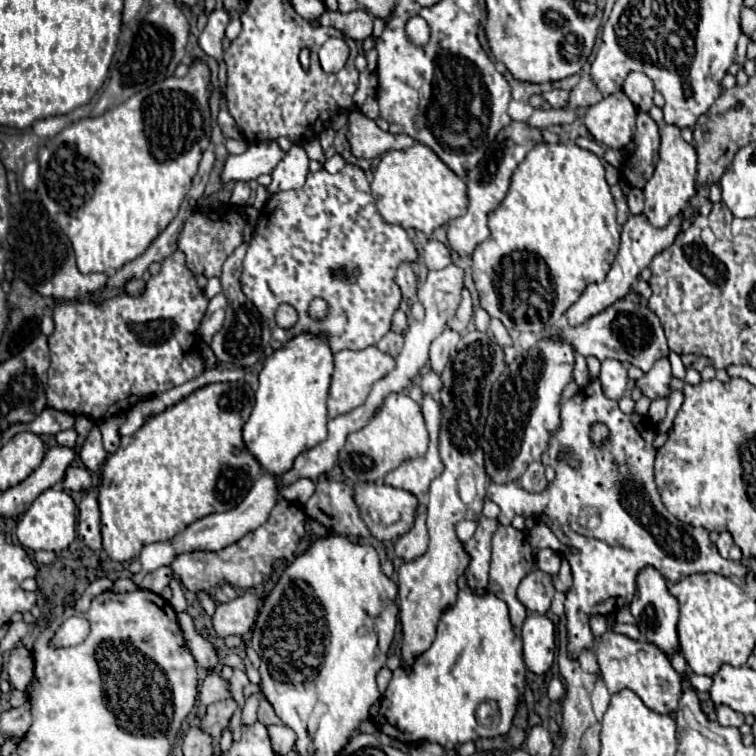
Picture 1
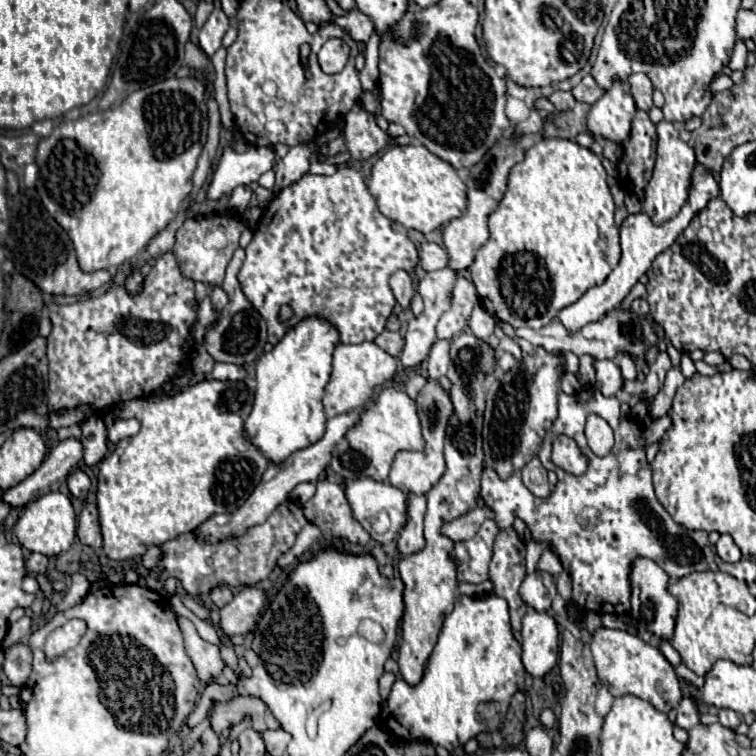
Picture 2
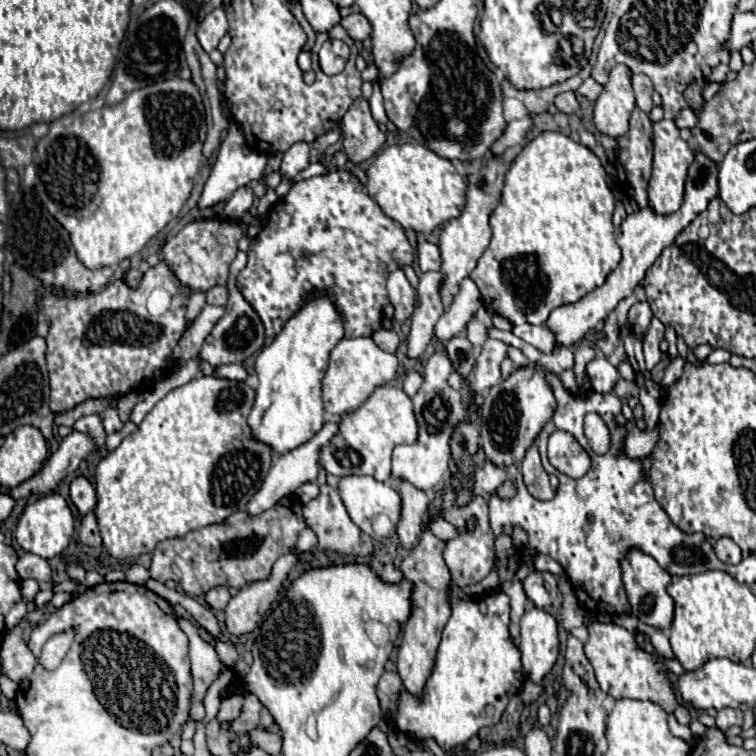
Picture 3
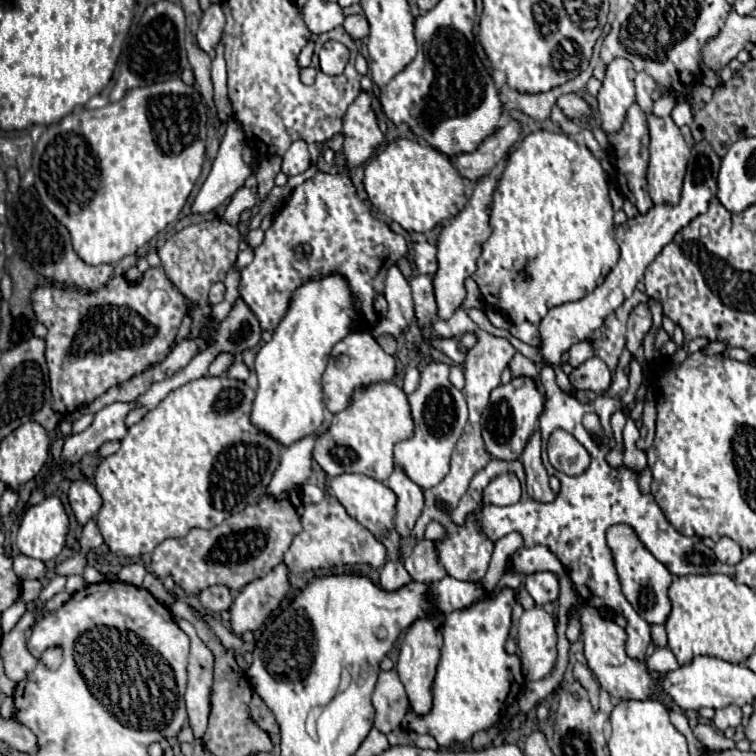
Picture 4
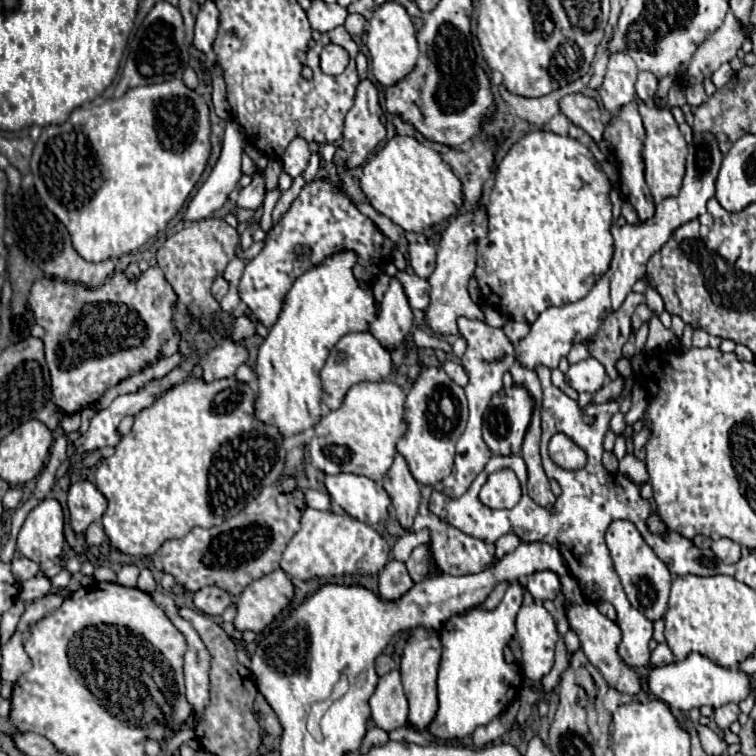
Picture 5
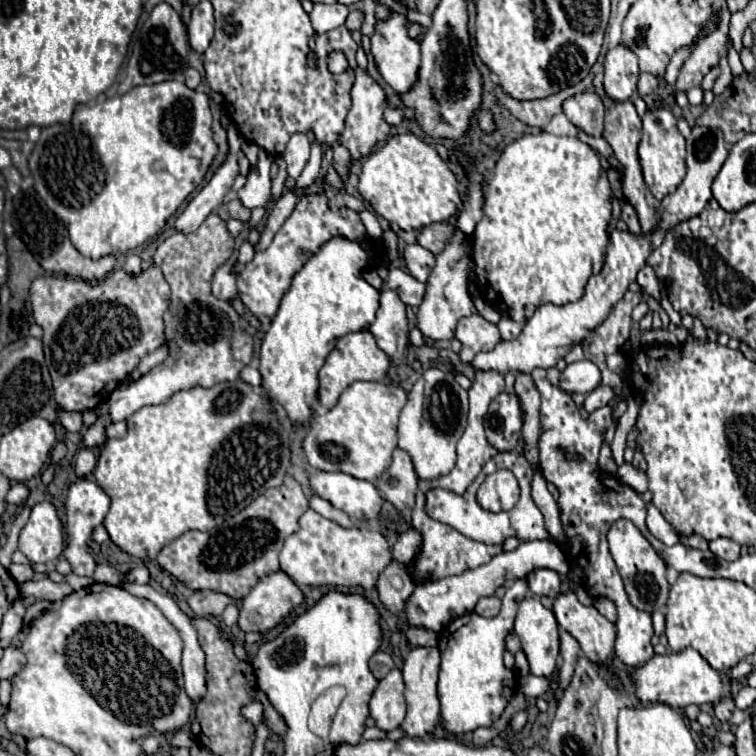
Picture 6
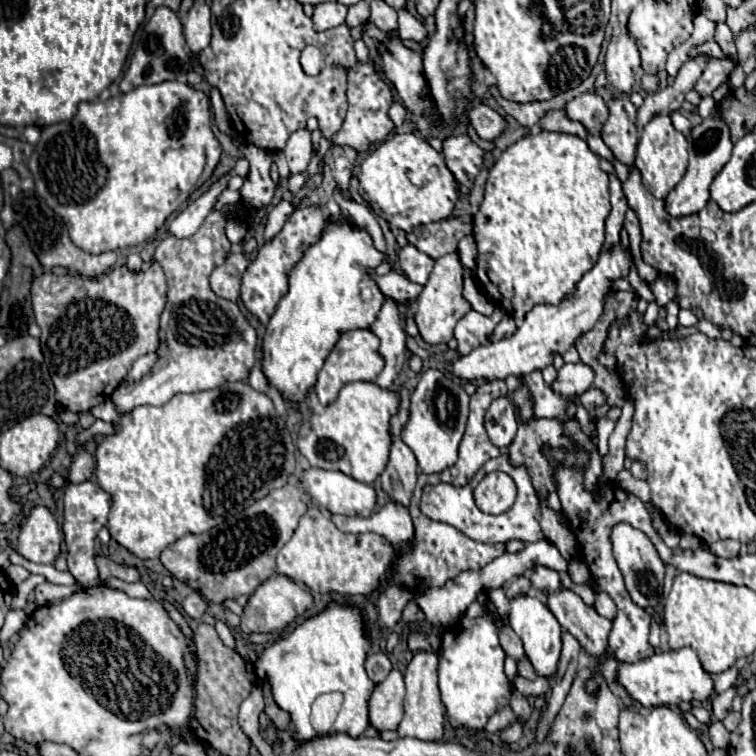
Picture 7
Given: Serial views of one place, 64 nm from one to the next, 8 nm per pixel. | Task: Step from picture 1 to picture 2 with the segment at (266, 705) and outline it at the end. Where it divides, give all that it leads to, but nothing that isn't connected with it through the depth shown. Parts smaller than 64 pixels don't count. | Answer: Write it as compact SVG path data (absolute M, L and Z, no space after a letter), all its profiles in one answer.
M236 696L228 702L218 702L214 716L212 716L212 728L220 734L226 736L236 724L240 724L246 716L252 720L254 730L276 730L280 724L268 710L268 706L256 698L256 696Z

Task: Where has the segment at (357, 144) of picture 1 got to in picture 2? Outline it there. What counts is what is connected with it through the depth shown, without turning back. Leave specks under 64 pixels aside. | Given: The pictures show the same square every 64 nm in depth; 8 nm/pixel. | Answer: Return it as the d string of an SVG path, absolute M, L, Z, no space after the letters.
M356 102L344 120L344 142L354 160L366 160L384 150L388 144L409 144L410 137L388 138L388 134L378 128L374 116L362 106L362 102Z

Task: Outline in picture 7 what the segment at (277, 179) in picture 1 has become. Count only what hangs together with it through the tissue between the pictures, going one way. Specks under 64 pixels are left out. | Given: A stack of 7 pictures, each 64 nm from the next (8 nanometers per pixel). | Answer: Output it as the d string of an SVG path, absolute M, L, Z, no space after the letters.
M308 128L296 130L288 138L286 148L284 148L284 154L288 158L288 164L290 164L290 172L292 174L298 174L298 172L304 172L306 170L306 166L310 162L310 156L312 156L312 140L310 140Z

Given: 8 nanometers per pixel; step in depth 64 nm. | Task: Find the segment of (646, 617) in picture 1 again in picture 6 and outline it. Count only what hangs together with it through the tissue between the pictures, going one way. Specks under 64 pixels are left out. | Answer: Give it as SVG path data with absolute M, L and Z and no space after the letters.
M616 520L612 528L608 530L608 544L610 544L610 554L620 570L620 576L624 580L626 592L630 602L644 612L660 610L666 600L668 600L668 582L666 582L666 564L664 560L656 554L652 544L644 538L640 530L630 520Z

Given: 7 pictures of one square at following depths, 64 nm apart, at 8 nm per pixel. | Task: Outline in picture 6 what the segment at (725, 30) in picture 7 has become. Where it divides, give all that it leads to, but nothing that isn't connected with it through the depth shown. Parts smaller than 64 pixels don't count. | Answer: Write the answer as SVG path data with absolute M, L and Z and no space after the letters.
M732 45L727 47L728 64L730 64L730 70L732 70L732 76L738 78L740 74L744 74L744 68L742 68L742 62L740 62L740 56L738 52L734 50Z

